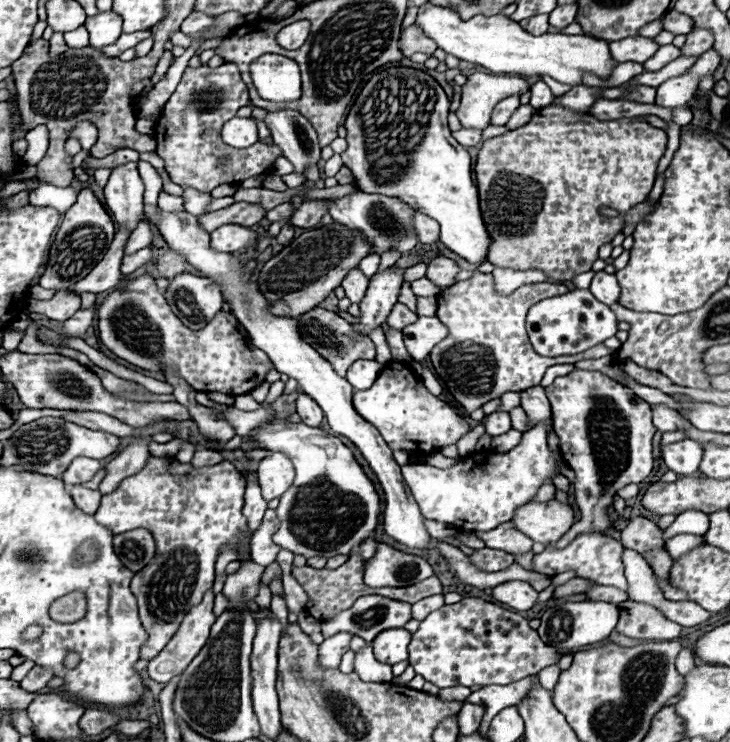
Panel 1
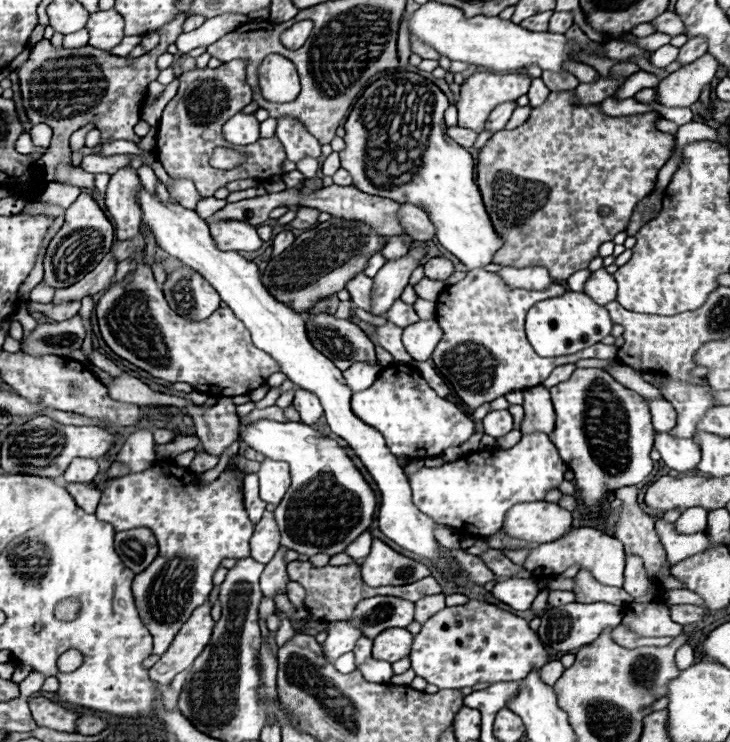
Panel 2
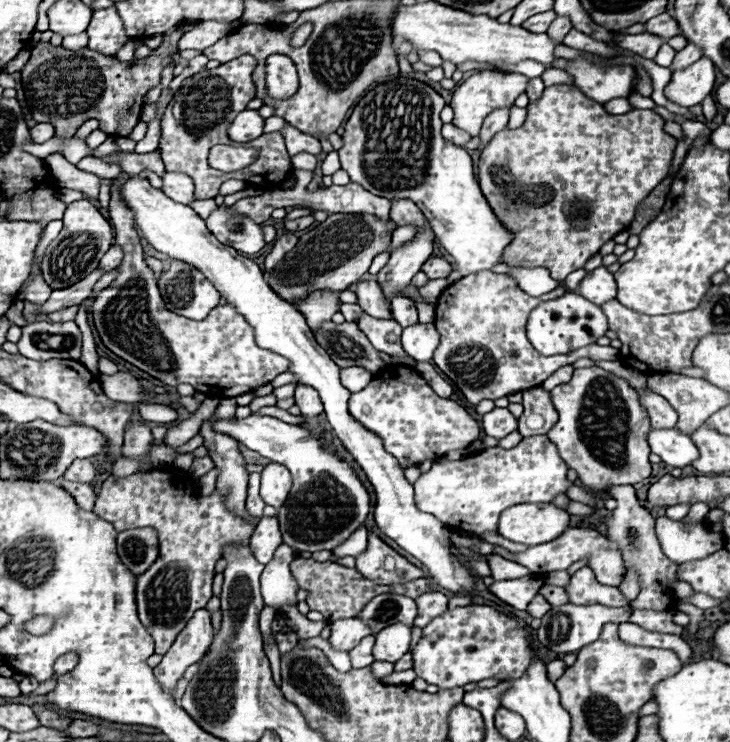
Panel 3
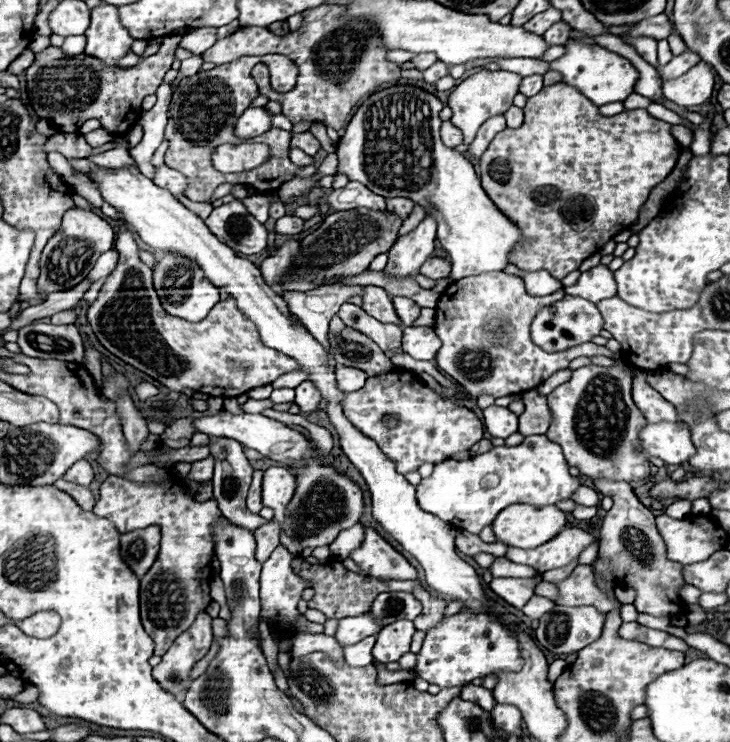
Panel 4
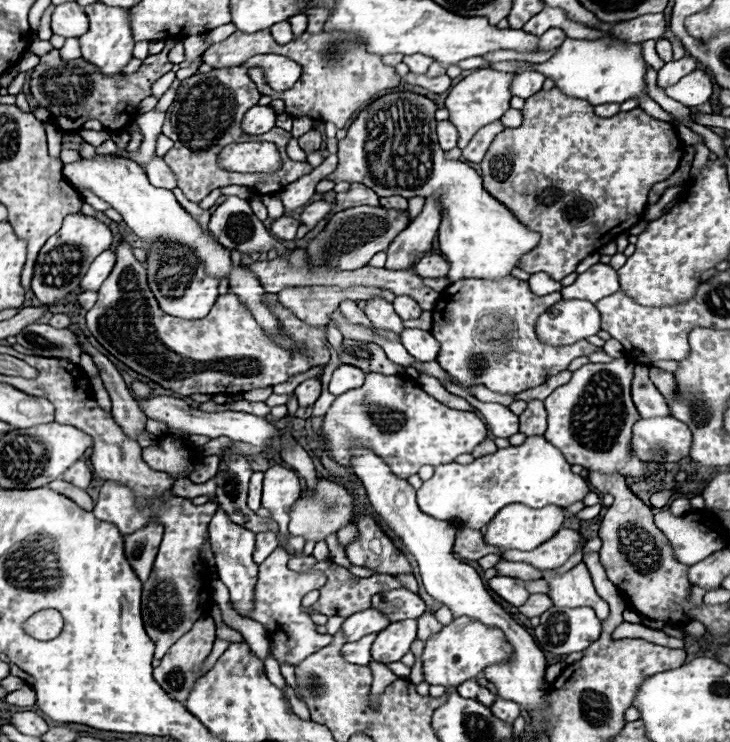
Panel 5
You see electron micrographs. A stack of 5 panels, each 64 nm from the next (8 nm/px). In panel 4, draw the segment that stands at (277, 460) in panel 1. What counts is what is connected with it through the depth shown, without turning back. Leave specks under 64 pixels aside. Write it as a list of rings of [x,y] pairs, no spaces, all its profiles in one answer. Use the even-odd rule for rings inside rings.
[[[270,466],[268,470],[264,470],[262,504],[274,510],[274,520],[278,520],[280,524],[284,522],[284,512],[294,492],[296,492],[296,478],[294,474],[290,474],[288,468]]]

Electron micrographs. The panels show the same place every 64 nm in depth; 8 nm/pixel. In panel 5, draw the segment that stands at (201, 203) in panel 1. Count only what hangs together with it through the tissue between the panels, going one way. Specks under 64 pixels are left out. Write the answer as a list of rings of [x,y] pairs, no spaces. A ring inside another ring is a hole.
[[[156,154],[152,156],[152,160],[150,160],[148,166],[146,166],[146,174],[148,174],[150,182],[156,184],[156,186],[160,186],[160,188],[168,188],[168,190],[176,188],[176,180],[174,180],[170,168],[168,168],[168,166],[164,164],[164,160],[158,158]]]

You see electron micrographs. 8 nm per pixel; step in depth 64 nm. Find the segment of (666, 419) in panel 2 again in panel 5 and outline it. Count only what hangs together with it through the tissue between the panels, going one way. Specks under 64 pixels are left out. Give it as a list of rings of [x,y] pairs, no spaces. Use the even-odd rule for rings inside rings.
[[[636,364],[634,382],[632,382],[632,400],[640,416],[670,416],[666,398],[656,392],[656,386],[648,378],[648,366]]]

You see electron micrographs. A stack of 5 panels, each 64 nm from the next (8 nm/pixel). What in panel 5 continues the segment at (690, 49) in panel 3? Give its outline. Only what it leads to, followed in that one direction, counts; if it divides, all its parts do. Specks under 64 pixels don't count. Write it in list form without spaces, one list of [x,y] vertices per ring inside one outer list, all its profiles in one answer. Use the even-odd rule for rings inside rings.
[[[684,56],[682,60],[672,60],[666,62],[660,70],[658,70],[658,88],[668,88],[672,84],[676,84],[680,78],[688,76],[690,72],[696,70],[696,60],[692,56]]]

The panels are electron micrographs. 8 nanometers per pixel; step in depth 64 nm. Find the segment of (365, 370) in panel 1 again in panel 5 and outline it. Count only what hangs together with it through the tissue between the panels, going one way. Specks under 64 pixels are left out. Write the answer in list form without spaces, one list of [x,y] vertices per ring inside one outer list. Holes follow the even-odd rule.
[[[342,364],[340,368],[334,370],[328,390],[330,390],[330,394],[340,396],[340,394],[344,394],[344,392],[348,392],[352,388],[360,388],[362,382],[364,382],[364,372],[360,368]]]

